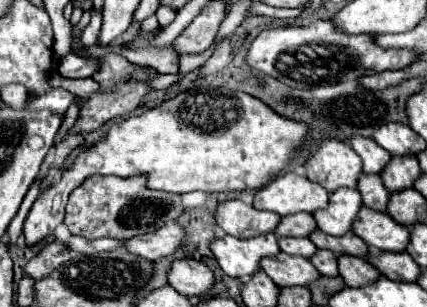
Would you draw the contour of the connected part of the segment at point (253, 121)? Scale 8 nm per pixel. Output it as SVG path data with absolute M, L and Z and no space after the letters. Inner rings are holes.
M215 87L187 89L173 99L153 105L141 115L111 125L99 143L81 151L71 167L63 171L61 179L45 189L33 203L23 225L25 243L35 245L43 237L49 237L55 227L63 223L71 191L93 175L145 175L149 189L177 195L189 191L261 189L277 171L287 167L295 149L305 141L307 131L309 127L305 123L301 125L299 121L277 115L263 101L247 93Z

